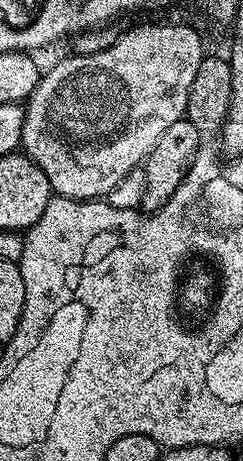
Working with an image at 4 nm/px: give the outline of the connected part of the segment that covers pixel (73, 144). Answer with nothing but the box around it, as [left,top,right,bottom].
[22,26,205,200]

